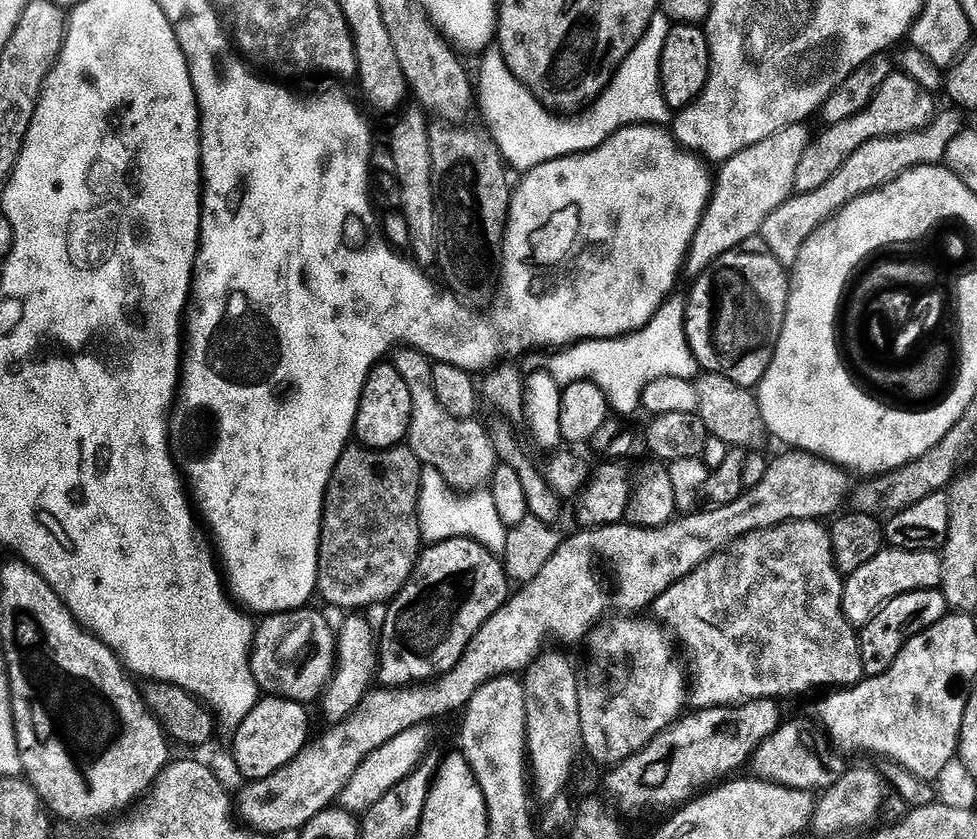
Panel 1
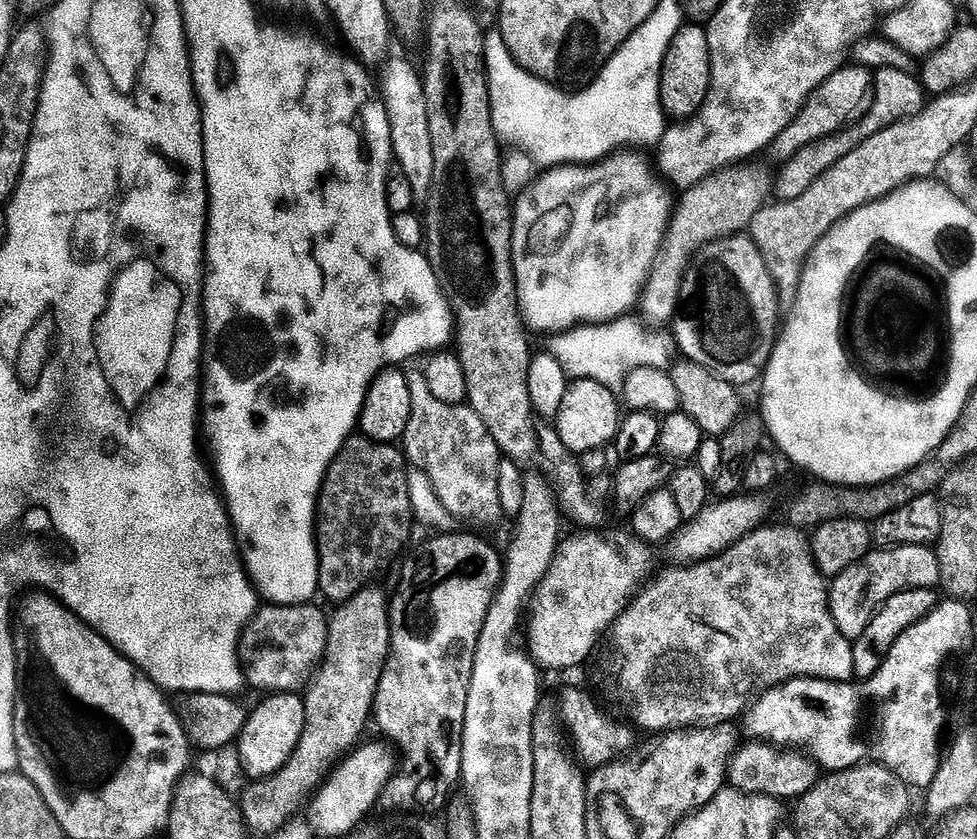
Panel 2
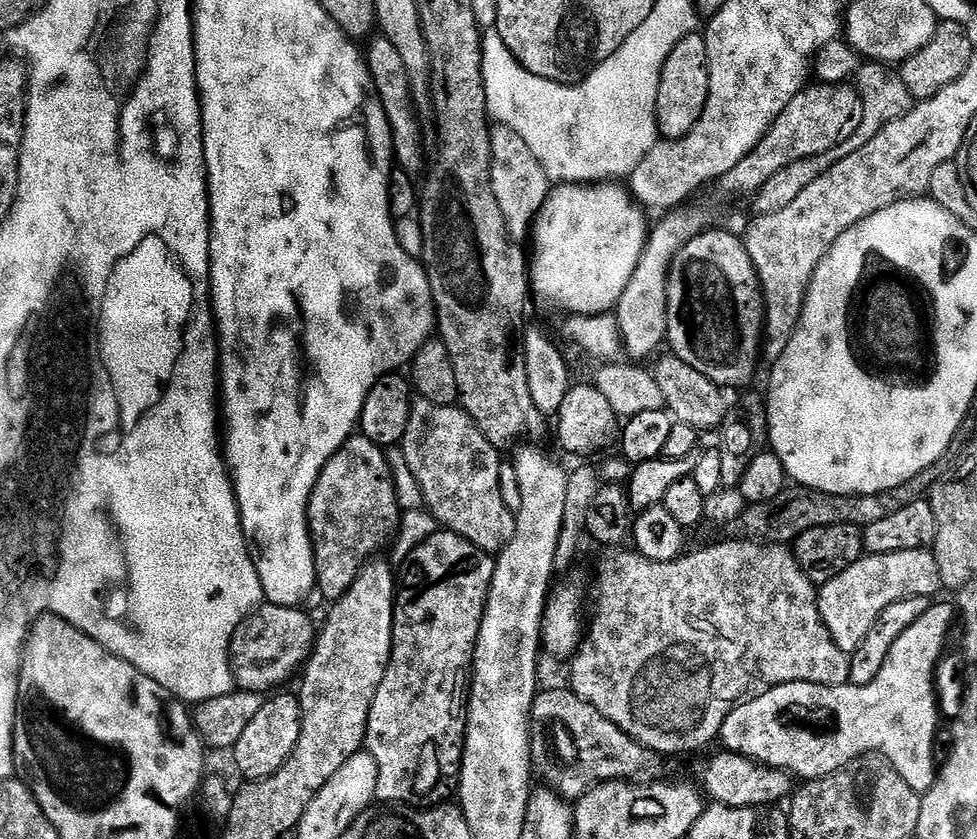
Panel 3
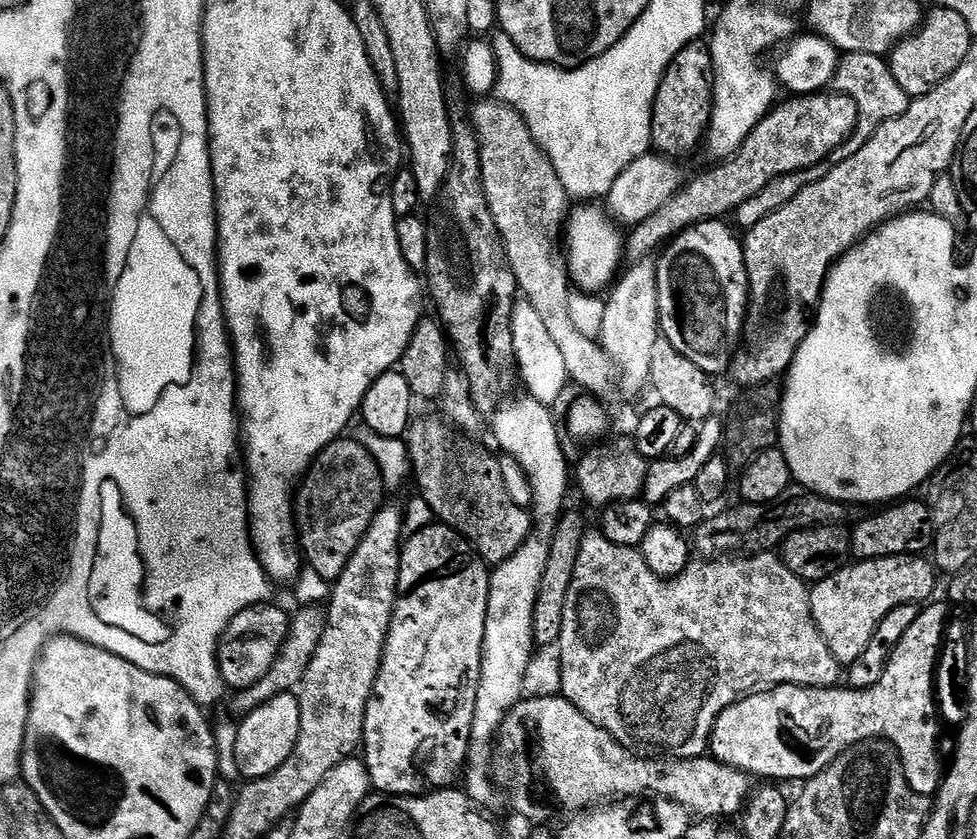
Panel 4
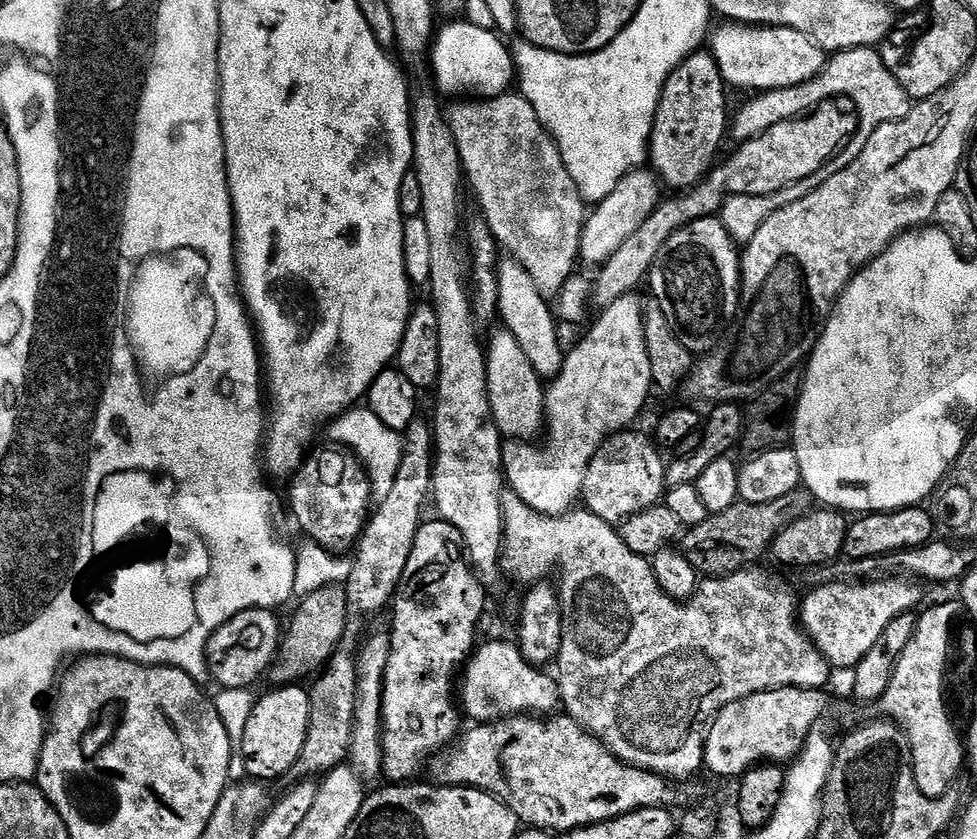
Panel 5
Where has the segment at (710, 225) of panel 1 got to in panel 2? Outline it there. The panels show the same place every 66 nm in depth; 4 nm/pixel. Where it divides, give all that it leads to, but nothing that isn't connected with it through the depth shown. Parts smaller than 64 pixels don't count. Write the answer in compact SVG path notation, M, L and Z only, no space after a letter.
M748 162L724 168L681 193L682 198L677 201L659 256L641 296L640 310L652 321L669 323L675 317L680 305L681 282L693 257L708 244L743 233L769 201L774 186L773 175L764 167L754 165Z

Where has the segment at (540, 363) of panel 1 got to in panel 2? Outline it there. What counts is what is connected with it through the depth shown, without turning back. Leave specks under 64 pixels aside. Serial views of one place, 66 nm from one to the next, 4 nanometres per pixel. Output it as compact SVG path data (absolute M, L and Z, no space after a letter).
M628 316L608 321L607 324L577 325L564 333L555 333L547 340L545 353L560 364L567 379L590 379L615 394L623 391L629 374L636 369L667 369L671 363L670 352L674 350L673 341L667 333L644 330Z

